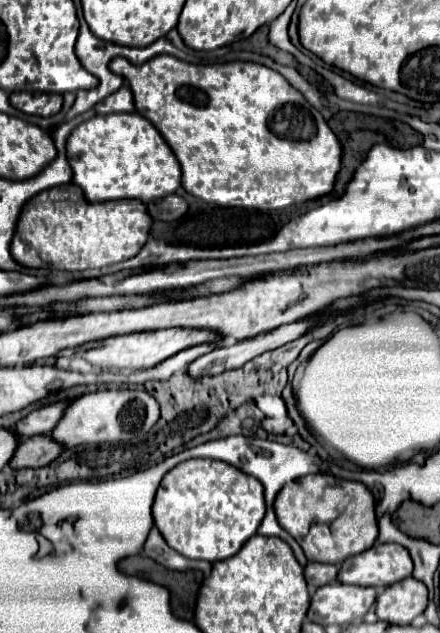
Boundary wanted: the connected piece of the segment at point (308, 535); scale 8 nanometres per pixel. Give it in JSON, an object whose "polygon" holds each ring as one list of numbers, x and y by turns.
{"polygon":[[309,474,299,480,289,482,275,500,275,514,279,524,299,542,305,556,315,562,341,564,345,558,365,552,377,540,377,518,375,518,375,498,371,490,361,482,351,482,343,478,335,478,331,474]]}

